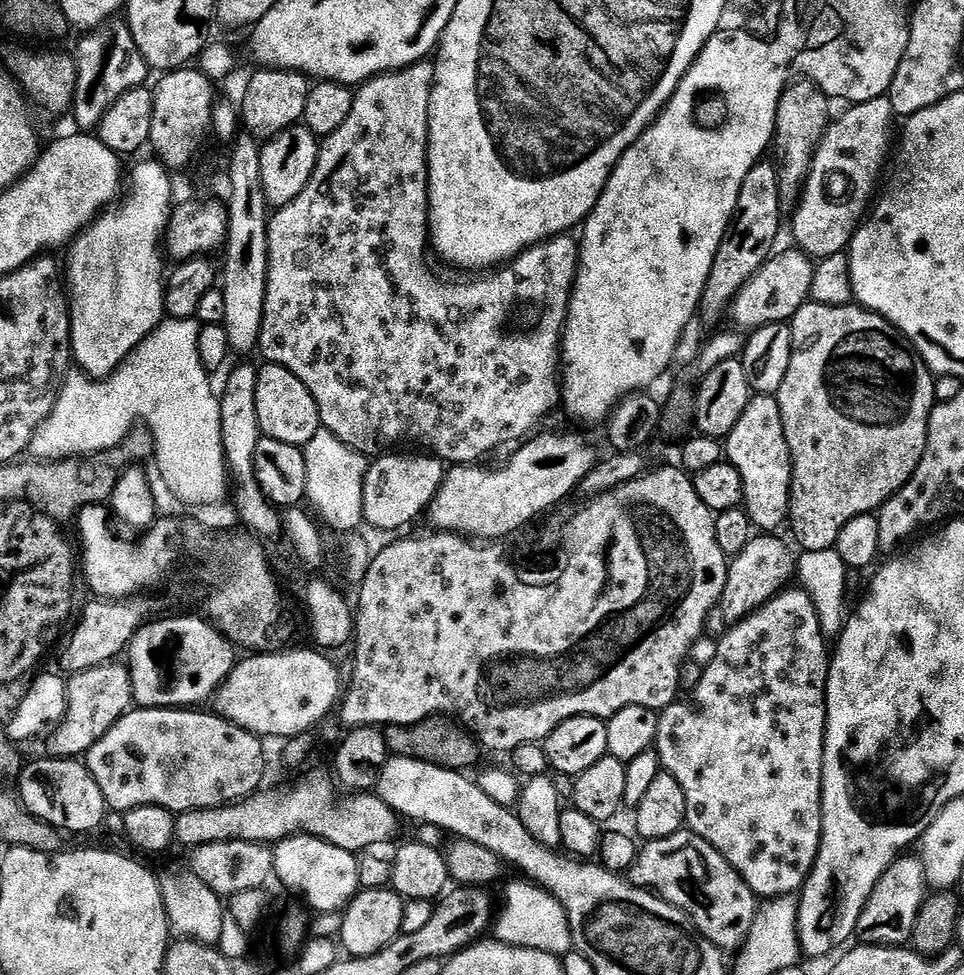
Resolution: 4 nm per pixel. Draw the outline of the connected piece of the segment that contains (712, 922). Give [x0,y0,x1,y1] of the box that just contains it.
[626,830,758,950]

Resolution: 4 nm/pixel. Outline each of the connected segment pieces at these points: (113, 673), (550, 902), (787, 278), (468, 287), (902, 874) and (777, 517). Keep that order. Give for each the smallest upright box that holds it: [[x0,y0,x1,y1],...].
[[47,662,133,758],[494,882,573,958],[730,250,816,330],[262,62,580,466],[855,854,926,948],[726,394,792,534]]

